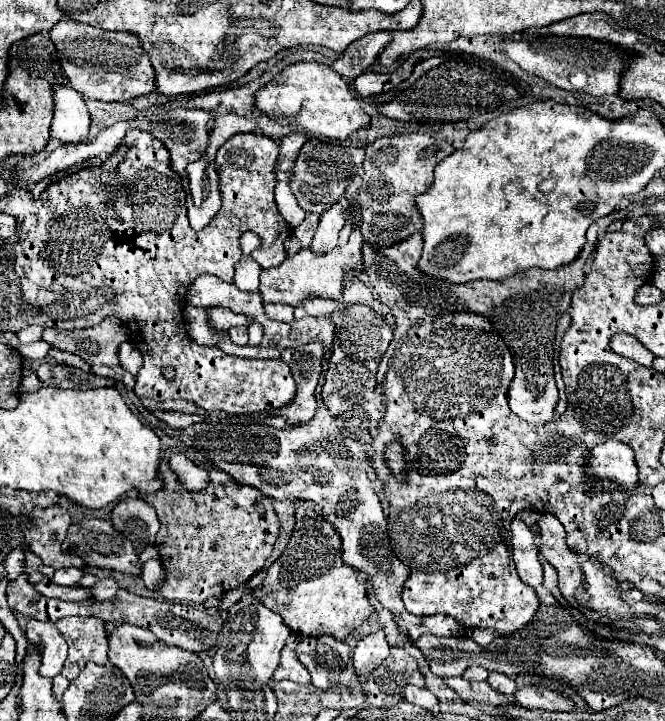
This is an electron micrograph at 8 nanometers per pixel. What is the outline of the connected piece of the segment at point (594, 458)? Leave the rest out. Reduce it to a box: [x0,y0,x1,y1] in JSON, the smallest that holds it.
[583,440,637,492]

